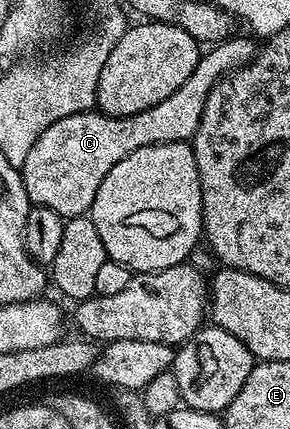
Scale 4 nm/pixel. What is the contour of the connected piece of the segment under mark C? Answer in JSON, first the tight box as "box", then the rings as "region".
{"box":[20,35,256,219],"region":[[[234,35],[207,48],[210,50],[199,56],[192,75],[184,79],[183,85],[176,87],[164,103],[148,107],[148,111],[127,117],[107,117],[101,111],[91,111],[68,115],[68,119],[52,123],[52,127],[32,143],[32,151],[28,151],[28,159],[24,159],[20,170],[31,206],[48,207],[63,219],[89,214],[96,191],[100,191],[100,183],[104,183],[104,175],[108,175],[120,159],[132,155],[132,151],[140,151],[140,147],[163,141],[189,142],[198,130],[200,115],[212,87],[239,65],[253,61],[256,45],[246,37]]]}

